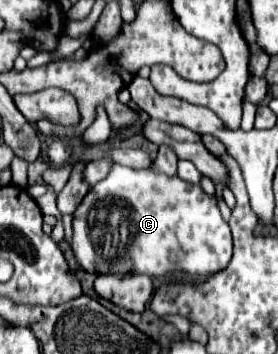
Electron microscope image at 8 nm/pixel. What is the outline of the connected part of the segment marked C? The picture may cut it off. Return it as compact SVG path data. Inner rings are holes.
M116 163L116 165L112 165L110 175L108 175L104 181L100 181L96 187L92 187L88 199L90 199L90 201L96 201L96 199L100 201L100 199L106 197L106 195L110 195L110 203L80 203L78 209L74 211L70 249L72 249L76 261L80 263L80 267L82 267L86 273L98 273L98 275L110 273L110 275L118 275L118 277L126 277L126 275L134 273L134 275L148 275L148 277L152 277L152 279L174 277L174 275L180 275L180 273L182 273L182 275L190 275L190 277L194 277L194 275L208 277L208 275L212 275L212 273L222 271L222 269L230 263L230 259L232 259L232 233L230 233L230 227L228 227L228 223L222 219L222 215L220 215L218 201L216 201L214 197L208 197L208 195L200 189L200 185L192 185L192 183L188 183L188 181L182 181L180 177L168 177L168 175L158 173L158 171L152 171L152 169L148 169L148 171L136 171L136 169L132 169L132 167L124 167L124 165L118 165L118 163Z

